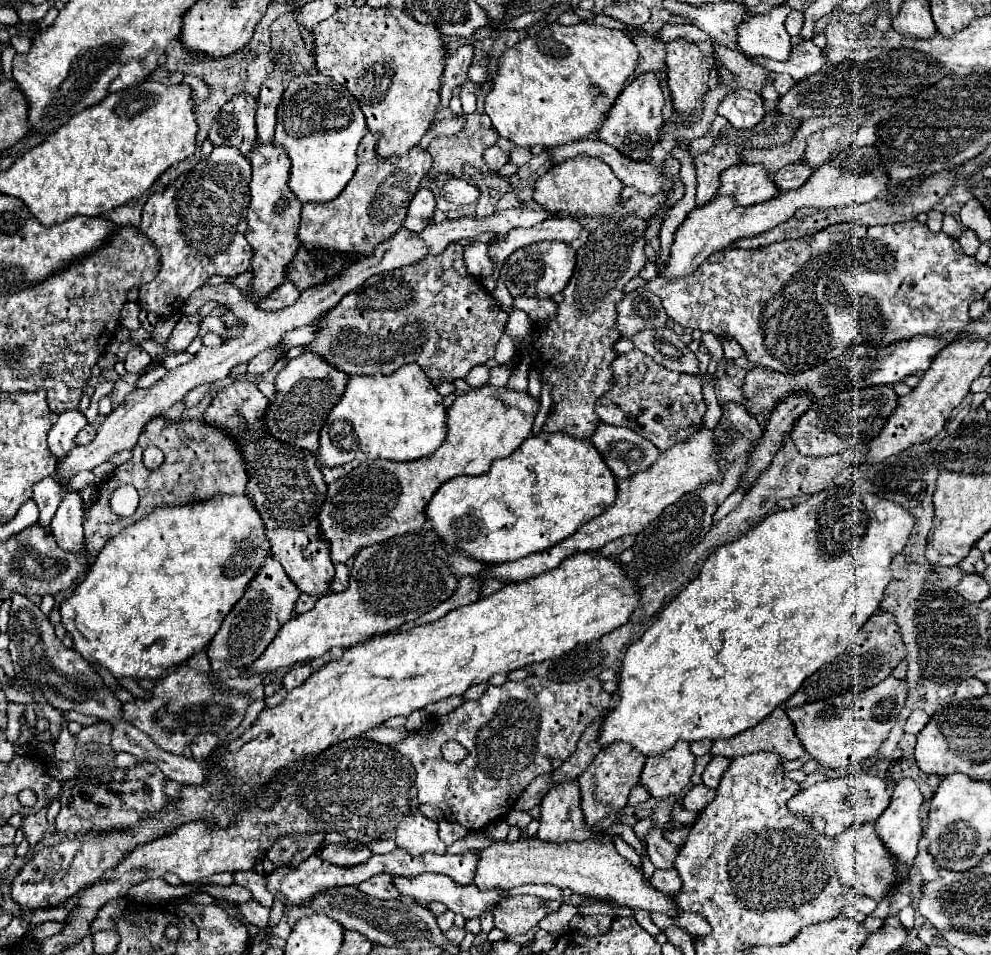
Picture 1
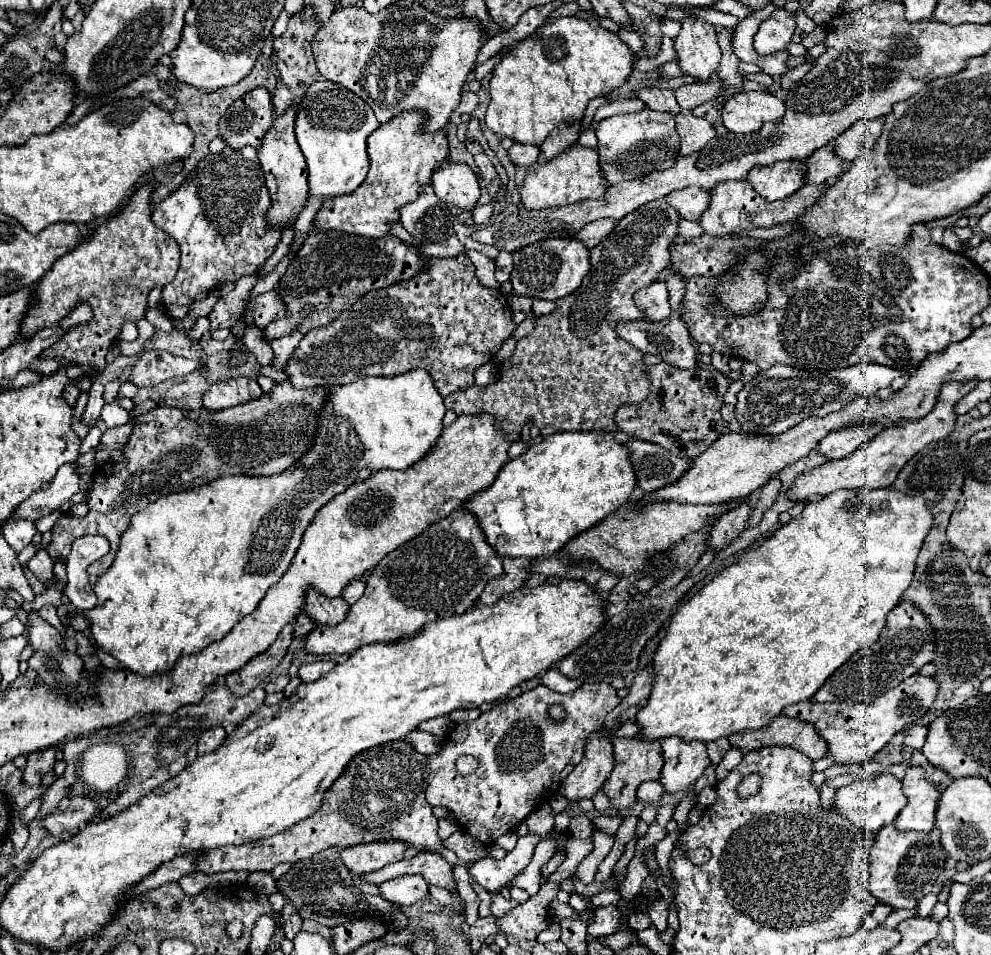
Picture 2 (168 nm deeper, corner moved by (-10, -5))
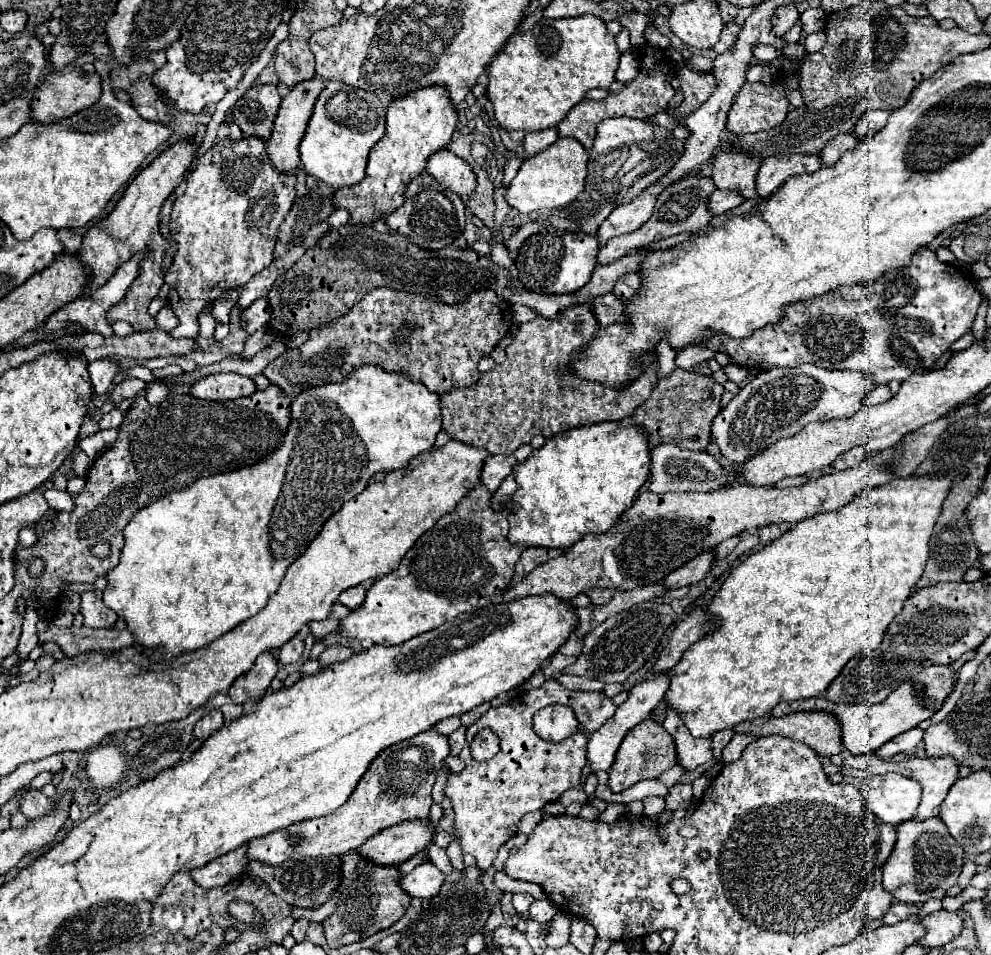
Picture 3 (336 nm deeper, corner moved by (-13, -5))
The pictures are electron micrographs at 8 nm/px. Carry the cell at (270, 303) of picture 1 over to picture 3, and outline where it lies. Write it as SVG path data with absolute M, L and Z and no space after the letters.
M260 298L254 304L250 304L250 308L246 308L242 314L242 328L248 334L254 334L260 328L268 328L270 322L270 306L268 306L268 298Z

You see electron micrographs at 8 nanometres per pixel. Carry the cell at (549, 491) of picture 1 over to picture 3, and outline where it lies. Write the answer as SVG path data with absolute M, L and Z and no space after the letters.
M602 422L592 426L580 426L564 430L538 450L534 450L524 462L518 462L514 470L504 478L502 486L492 494L492 508L508 508L510 532L508 540L518 546L542 546L542 548L570 548L586 534L602 534L616 524L620 514L628 510L648 480L650 474L650 448L648 438L634 426L618 422Z

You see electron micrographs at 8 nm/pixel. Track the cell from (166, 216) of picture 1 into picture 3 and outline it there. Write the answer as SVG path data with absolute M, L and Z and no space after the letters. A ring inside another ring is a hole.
M260 138L242 140L222 140L214 144L198 162L196 168L186 178L186 190L174 200L168 230L178 242L178 252L166 274L166 284L170 286L168 304L176 312L180 324L170 332L174 338L196 338L198 336L198 312L218 300L224 290L238 288L246 284L254 274L262 272L272 262L272 252L276 246L278 228L288 216L294 204L296 176L282 176L274 172L274 166L264 150ZM226 180L242 180L240 186L230 188Z

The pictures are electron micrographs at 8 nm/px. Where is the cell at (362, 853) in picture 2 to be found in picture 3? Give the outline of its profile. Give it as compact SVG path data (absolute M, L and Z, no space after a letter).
M398 824L366 840L356 852L376 866L400 866L414 854L426 850L432 844L434 826L428 824Z

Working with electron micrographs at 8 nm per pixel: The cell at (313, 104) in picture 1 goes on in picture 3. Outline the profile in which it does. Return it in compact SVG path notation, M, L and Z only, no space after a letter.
M328 82L314 104L312 118L300 142L300 158L306 174L332 188L360 184L366 176L370 148L384 136L384 116L386 110L372 92L342 82Z

